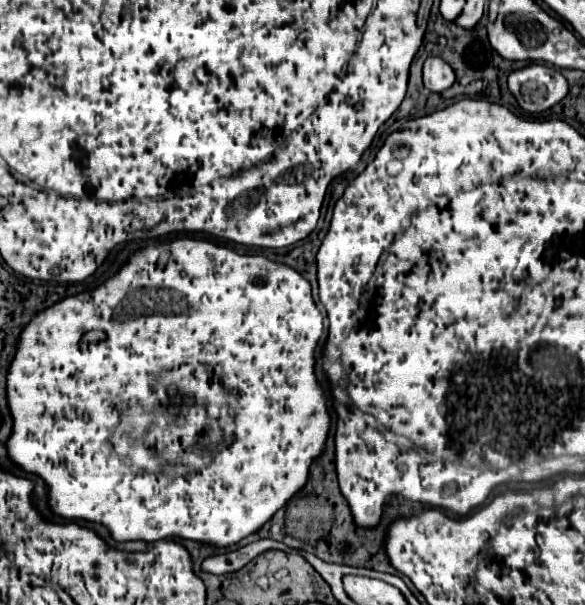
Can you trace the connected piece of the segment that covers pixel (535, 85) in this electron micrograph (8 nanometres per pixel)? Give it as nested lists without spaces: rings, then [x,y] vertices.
[[[532,63],[510,73],[508,89],[524,111],[540,113],[566,97],[568,81],[550,65]]]

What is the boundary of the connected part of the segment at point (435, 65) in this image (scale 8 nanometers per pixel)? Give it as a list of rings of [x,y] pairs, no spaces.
[[[428,57],[424,63],[424,87],[432,93],[442,93],[454,83],[452,67],[440,57]]]

